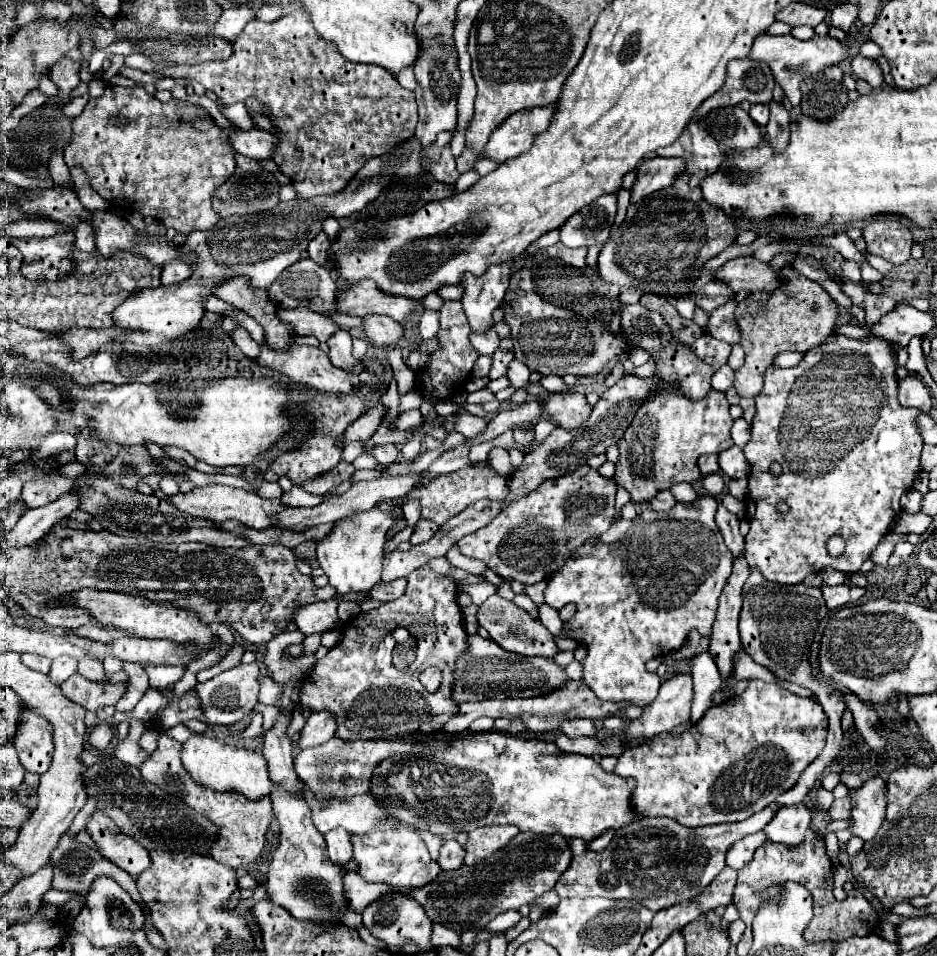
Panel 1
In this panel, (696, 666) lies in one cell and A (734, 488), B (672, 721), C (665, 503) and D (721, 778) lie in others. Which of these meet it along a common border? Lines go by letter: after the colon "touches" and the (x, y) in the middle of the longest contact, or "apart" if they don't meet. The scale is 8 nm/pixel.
A: apart
B: touches (692, 692)
C: apart
D: touches (703, 714)

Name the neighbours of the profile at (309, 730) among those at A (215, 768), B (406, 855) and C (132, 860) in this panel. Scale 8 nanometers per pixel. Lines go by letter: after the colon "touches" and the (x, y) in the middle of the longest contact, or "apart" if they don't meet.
A: apart
B: apart
C: apart

